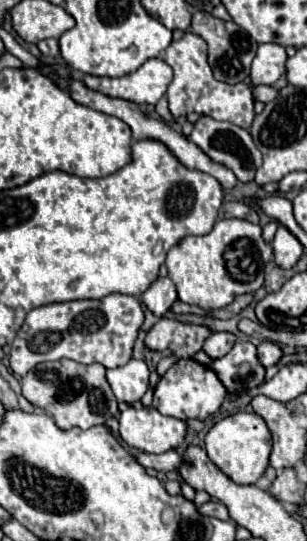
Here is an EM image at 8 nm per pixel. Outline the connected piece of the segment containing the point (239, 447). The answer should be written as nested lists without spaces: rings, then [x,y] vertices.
[[[244,411],[234,413],[218,421],[206,435],[206,453],[210,461],[222,473],[226,473],[234,483],[240,483],[240,485],[252,485],[264,475],[268,467],[270,451],[272,451],[270,431],[264,419],[258,417],[256,413],[244,413]]]

